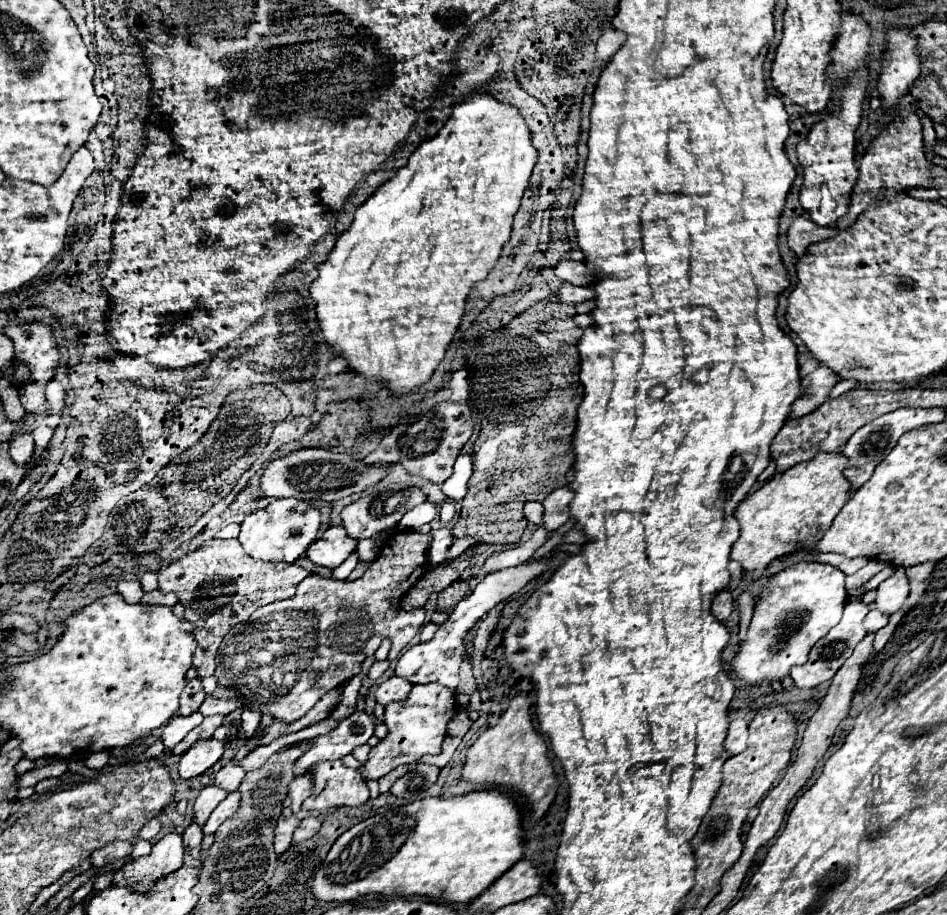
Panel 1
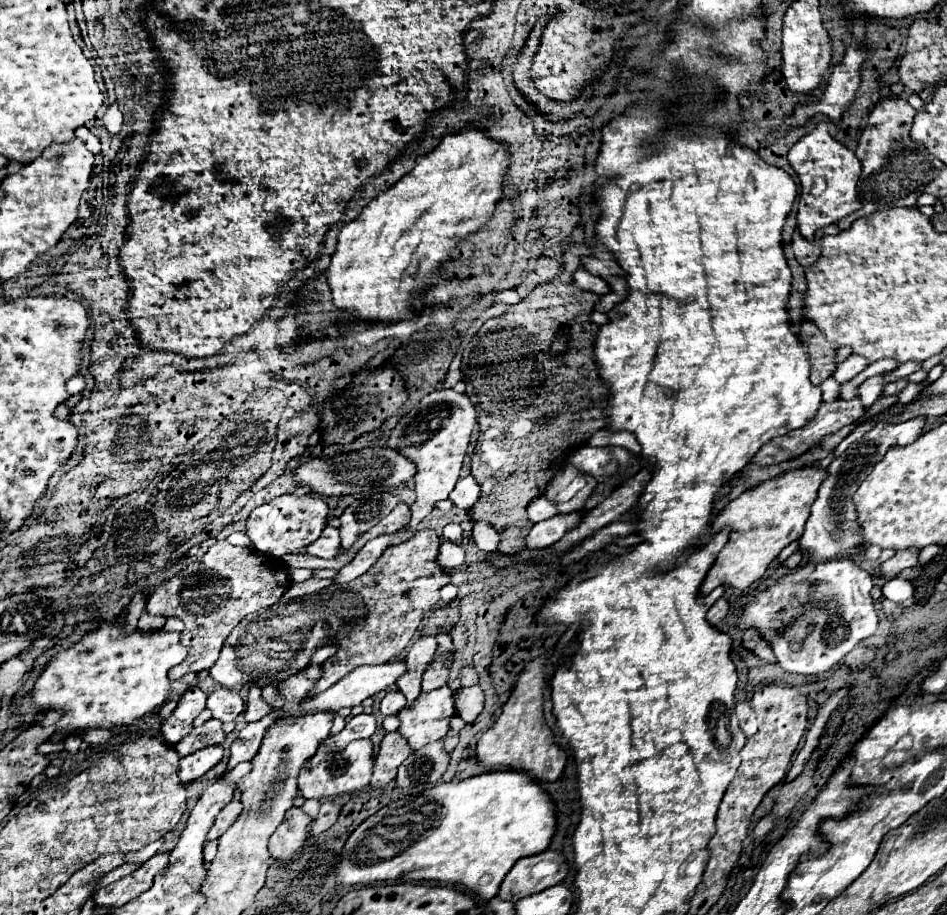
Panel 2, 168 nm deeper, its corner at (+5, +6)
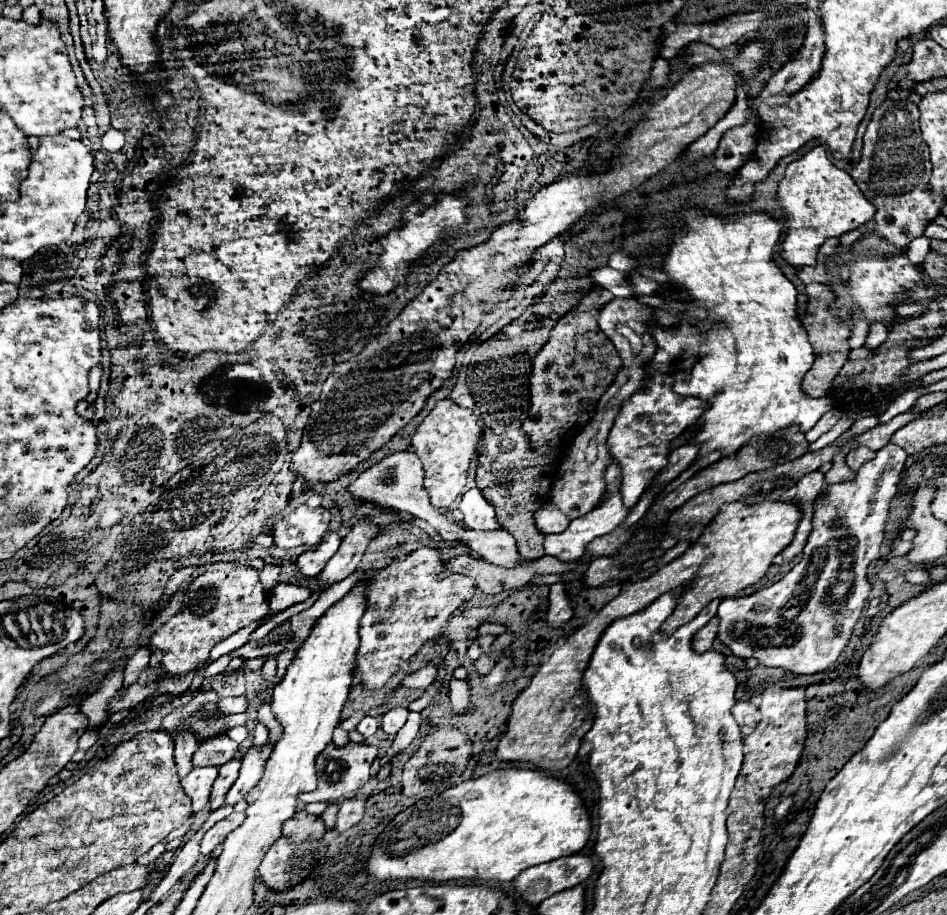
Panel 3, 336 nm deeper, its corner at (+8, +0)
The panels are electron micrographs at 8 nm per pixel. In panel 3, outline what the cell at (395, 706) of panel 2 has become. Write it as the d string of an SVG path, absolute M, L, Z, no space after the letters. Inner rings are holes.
M392 708L382 716L382 730L386 734L396 734L408 720L408 710L406 708Z

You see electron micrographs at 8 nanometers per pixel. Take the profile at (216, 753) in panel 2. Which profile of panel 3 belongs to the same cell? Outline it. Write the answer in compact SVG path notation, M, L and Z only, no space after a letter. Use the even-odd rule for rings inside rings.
M194 768L184 780L182 788L184 794L192 800L192 810L200 812L208 804L210 788L218 776L218 768Z

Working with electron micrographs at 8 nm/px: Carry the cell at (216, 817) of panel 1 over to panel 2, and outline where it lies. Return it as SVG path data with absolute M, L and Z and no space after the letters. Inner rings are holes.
M233 798L219 814L217 814L217 818L215 818L215 824L213 824L213 828L209 830L209 834L207 834L207 838L209 840L215 840L215 838L219 838L233 822L235 822L235 818L239 816L239 812L241 812L241 802L237 800L237 798Z

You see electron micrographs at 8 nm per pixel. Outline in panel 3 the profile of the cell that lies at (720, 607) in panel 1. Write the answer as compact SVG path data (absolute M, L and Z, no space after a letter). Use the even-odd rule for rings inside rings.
M712 618L704 628L700 628L692 638L692 648L696 652L708 652L712 648L712 642L718 632L718 618Z

